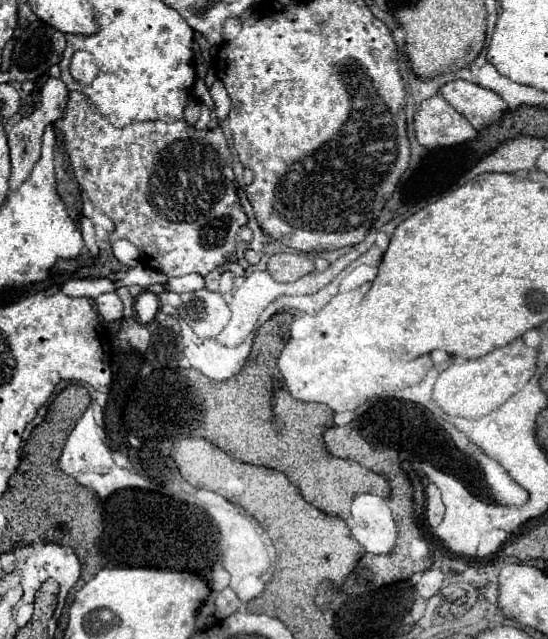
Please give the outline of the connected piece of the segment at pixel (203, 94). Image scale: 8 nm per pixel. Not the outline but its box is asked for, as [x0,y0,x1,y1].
[194,78,214,108]

